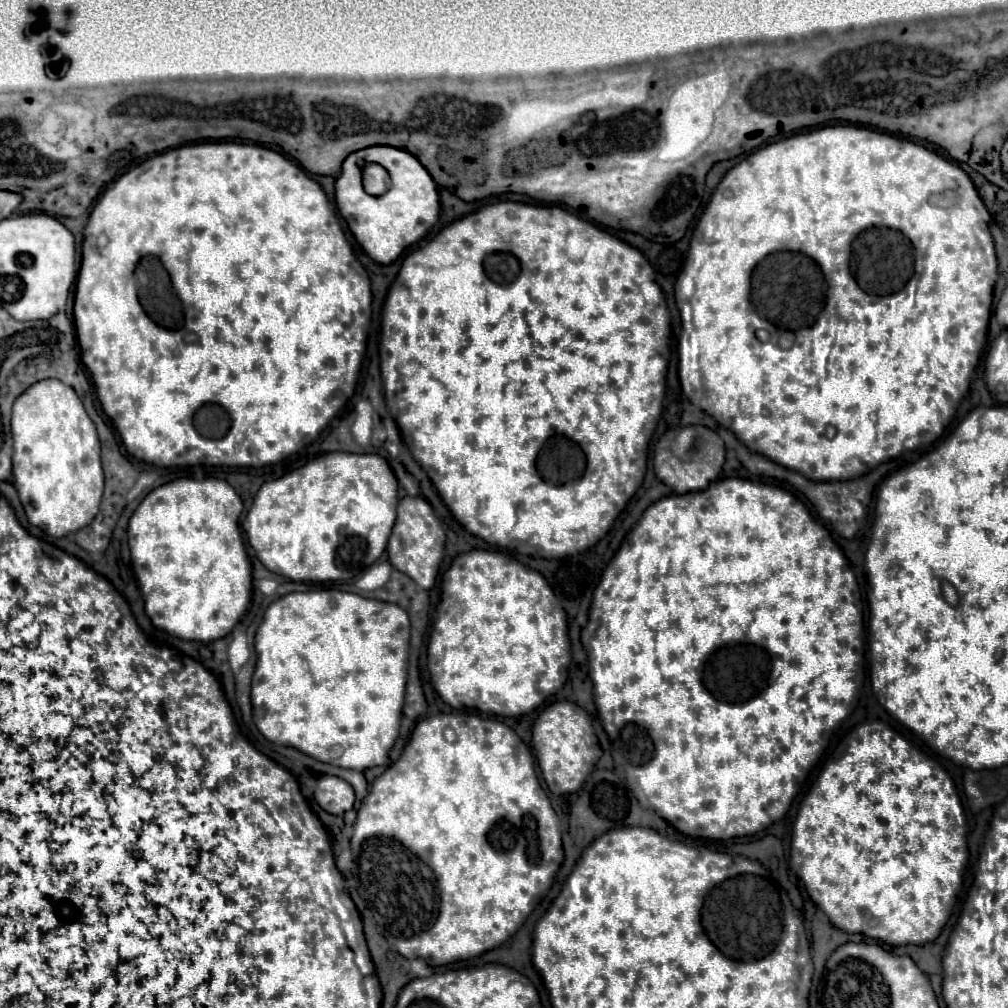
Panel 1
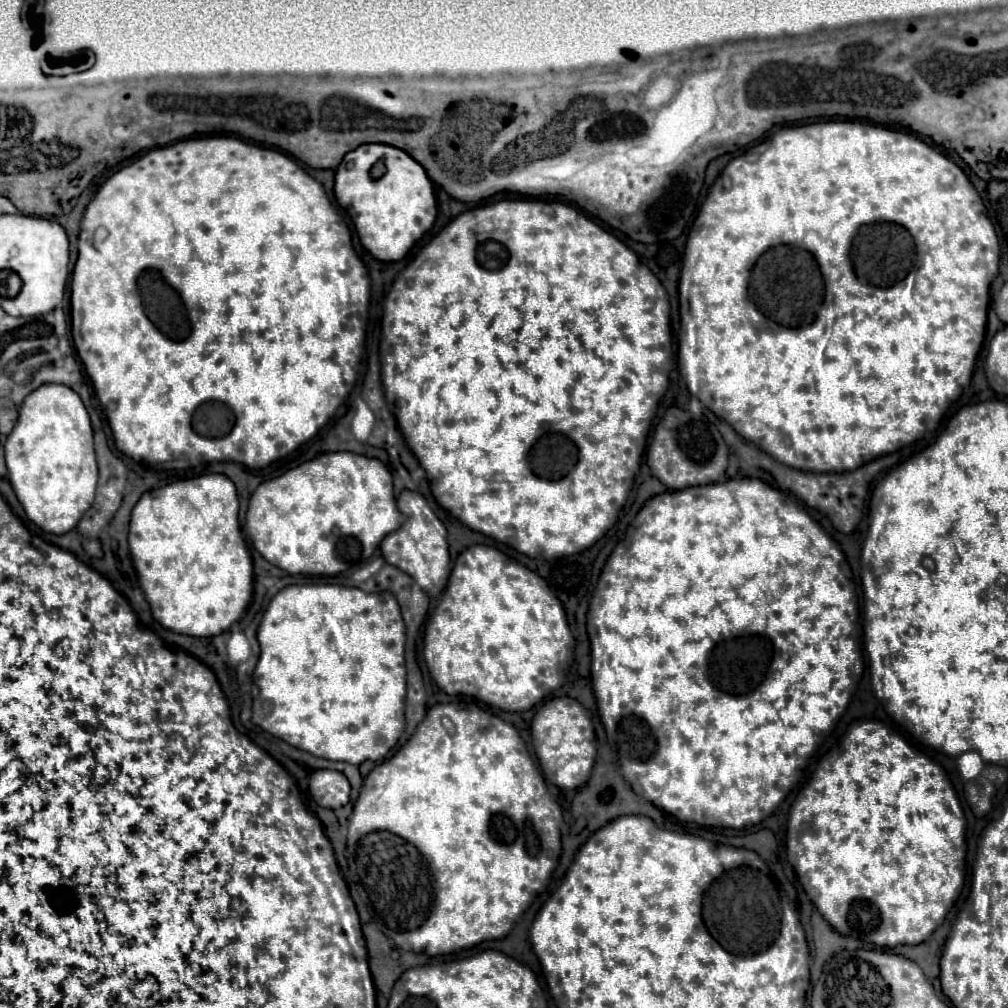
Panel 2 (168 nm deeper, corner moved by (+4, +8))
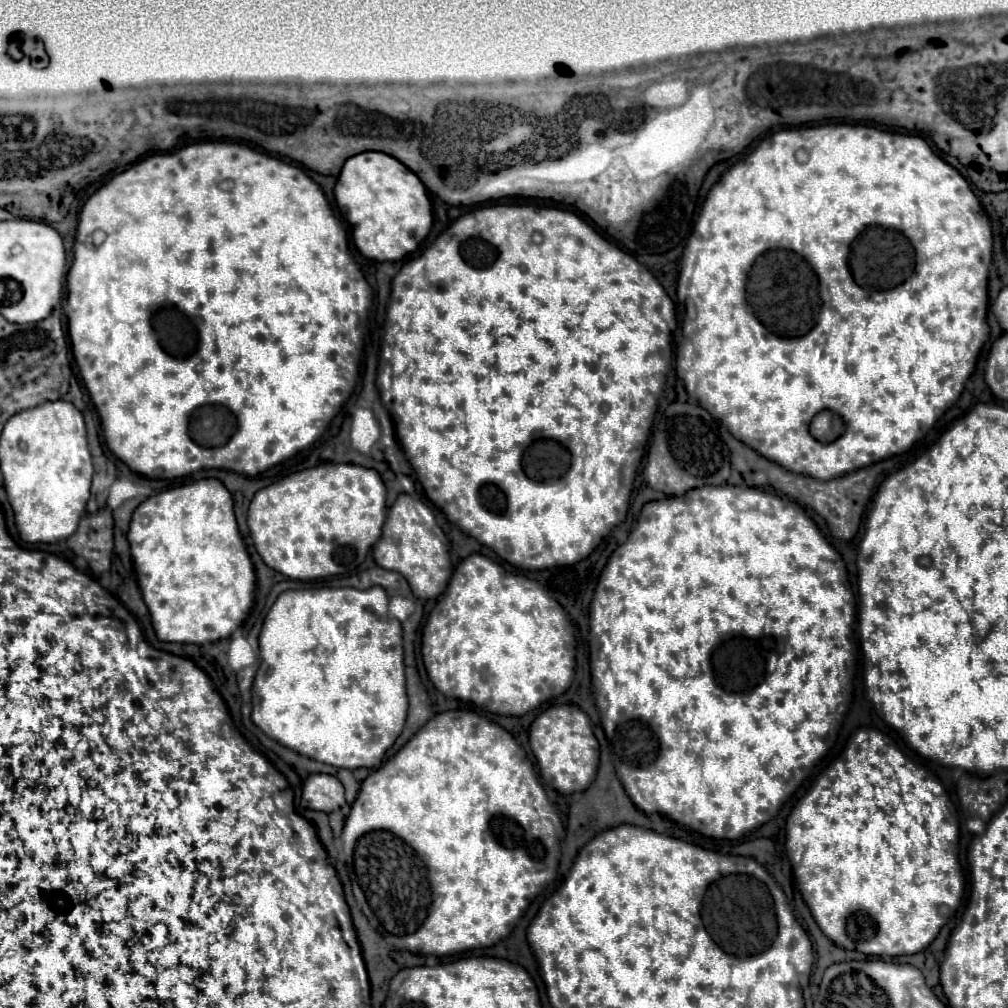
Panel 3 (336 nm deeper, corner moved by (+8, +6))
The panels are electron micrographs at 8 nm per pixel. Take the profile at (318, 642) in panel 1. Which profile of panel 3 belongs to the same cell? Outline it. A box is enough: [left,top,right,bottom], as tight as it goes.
[253,587,407,769]

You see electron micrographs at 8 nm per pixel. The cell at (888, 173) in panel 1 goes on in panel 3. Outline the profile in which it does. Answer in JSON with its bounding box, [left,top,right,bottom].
[673,125,991,481]

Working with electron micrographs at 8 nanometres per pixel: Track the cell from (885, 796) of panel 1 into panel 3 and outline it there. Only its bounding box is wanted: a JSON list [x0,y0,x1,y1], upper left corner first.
[787,729,963,957]

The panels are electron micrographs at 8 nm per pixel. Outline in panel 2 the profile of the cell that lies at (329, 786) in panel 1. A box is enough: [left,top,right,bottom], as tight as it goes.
[309,771,349,809]

